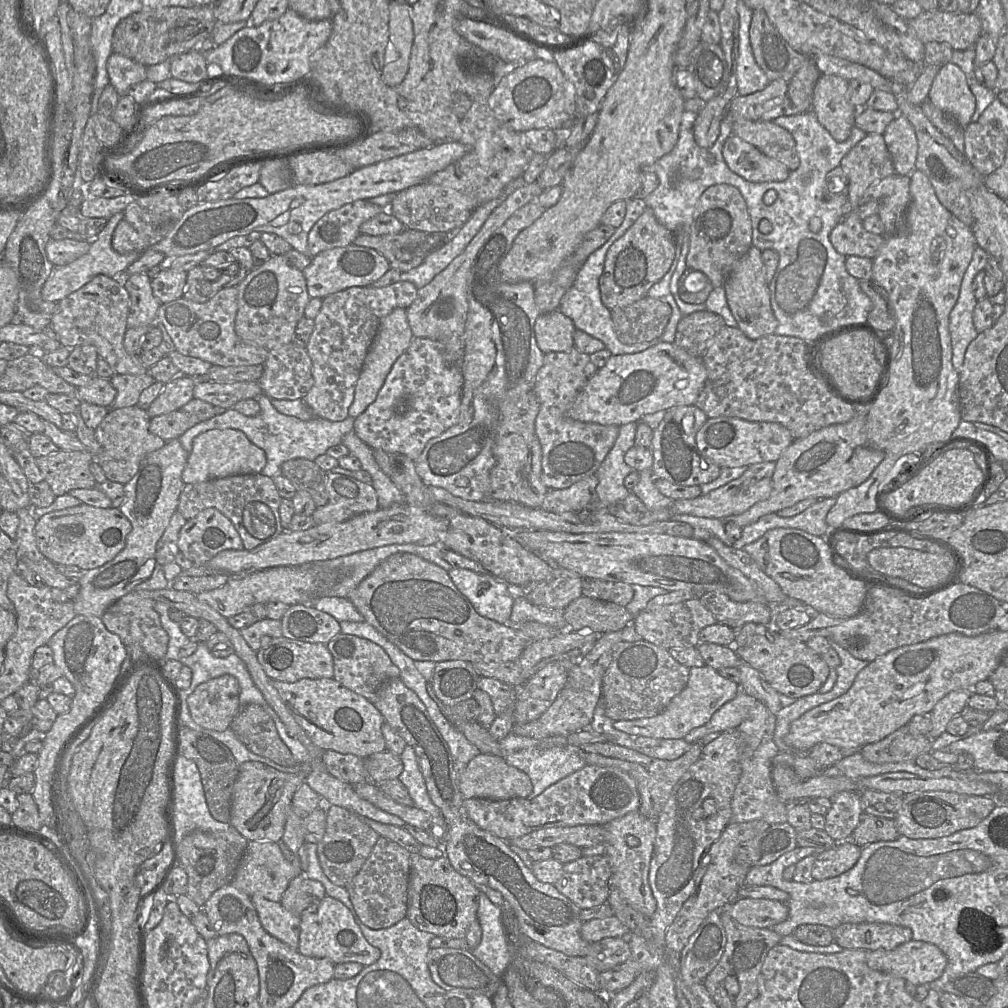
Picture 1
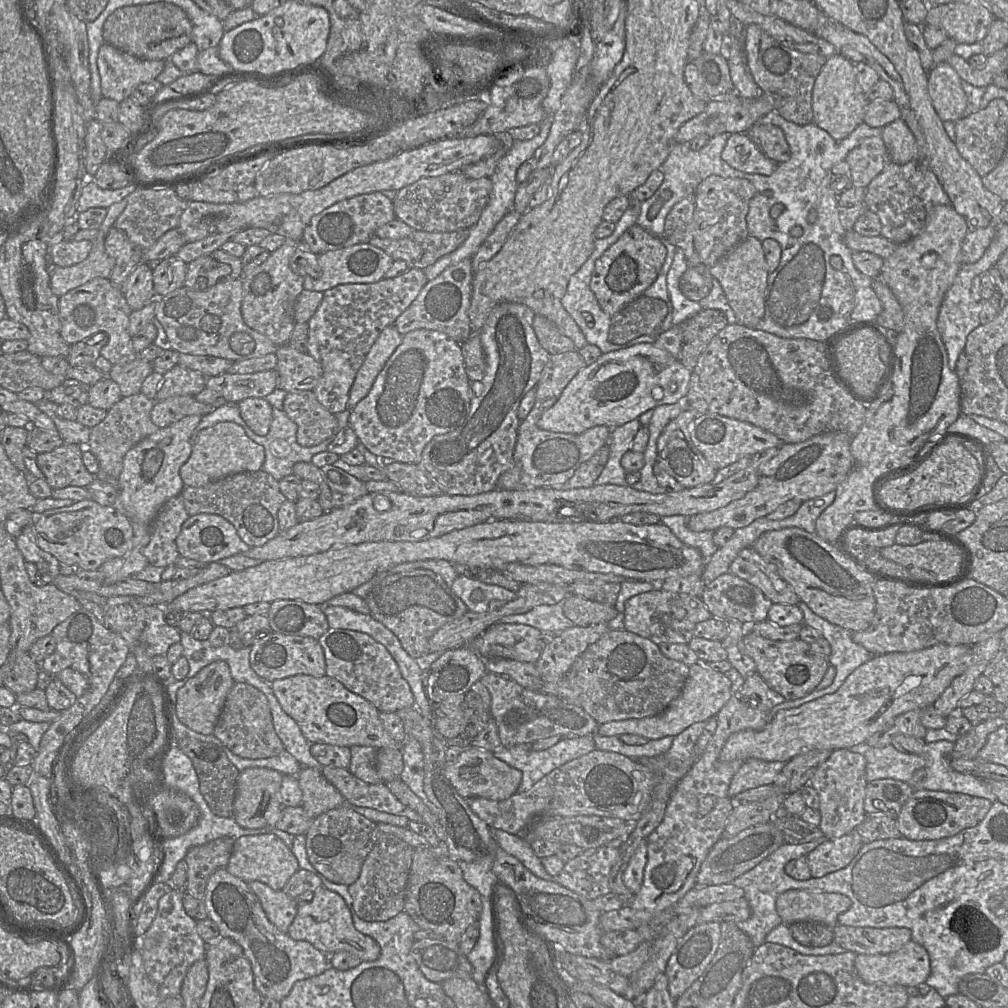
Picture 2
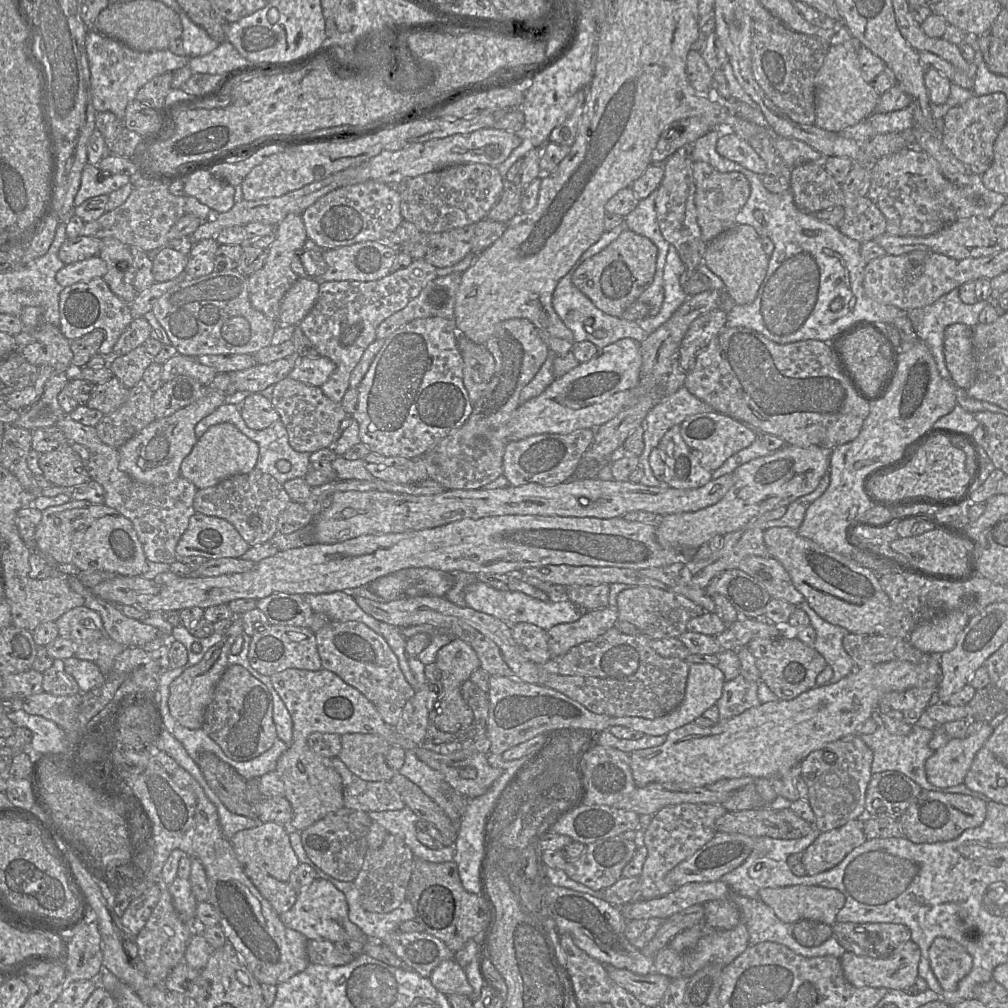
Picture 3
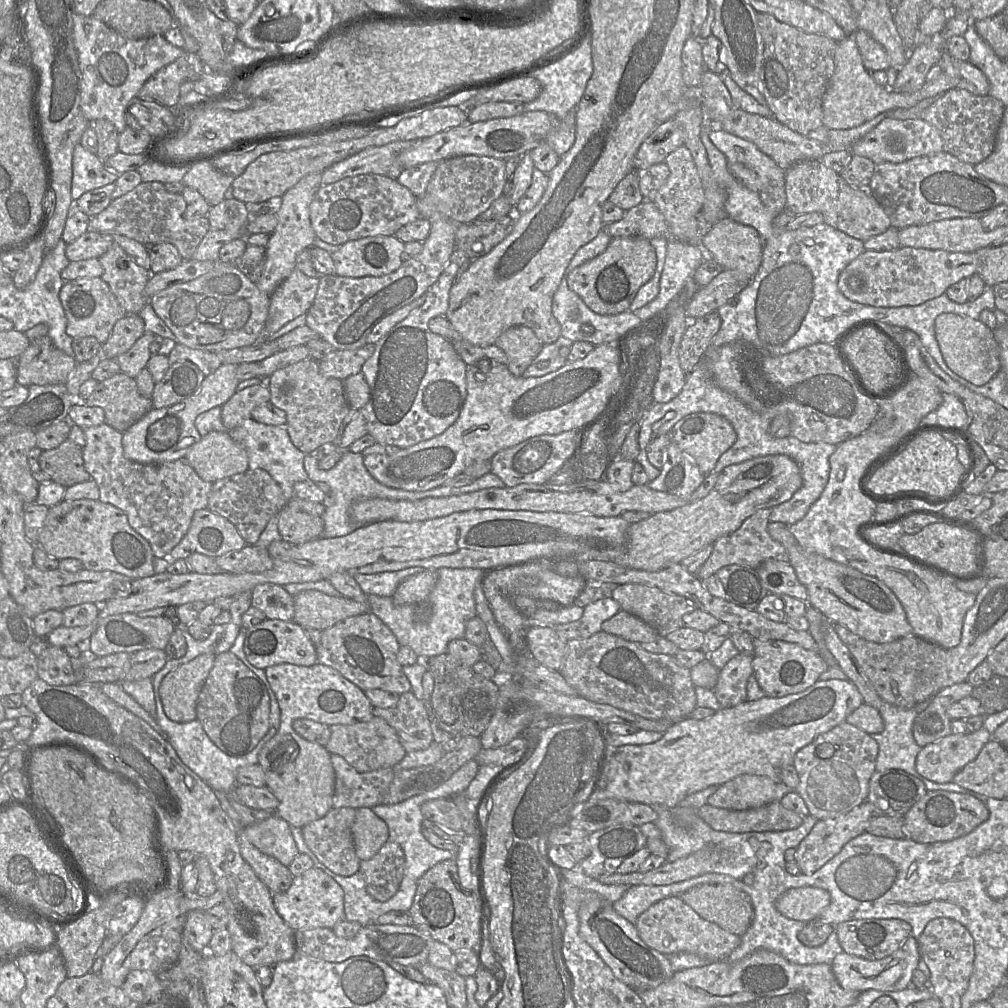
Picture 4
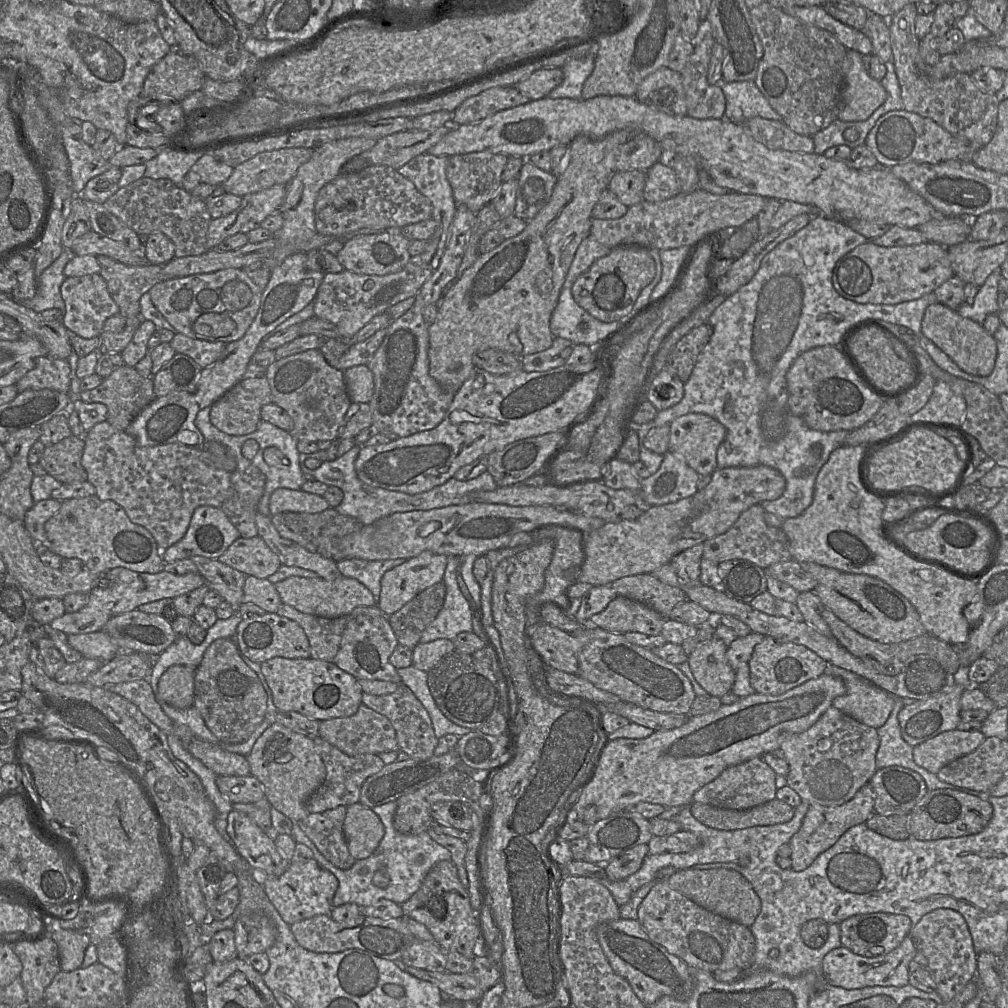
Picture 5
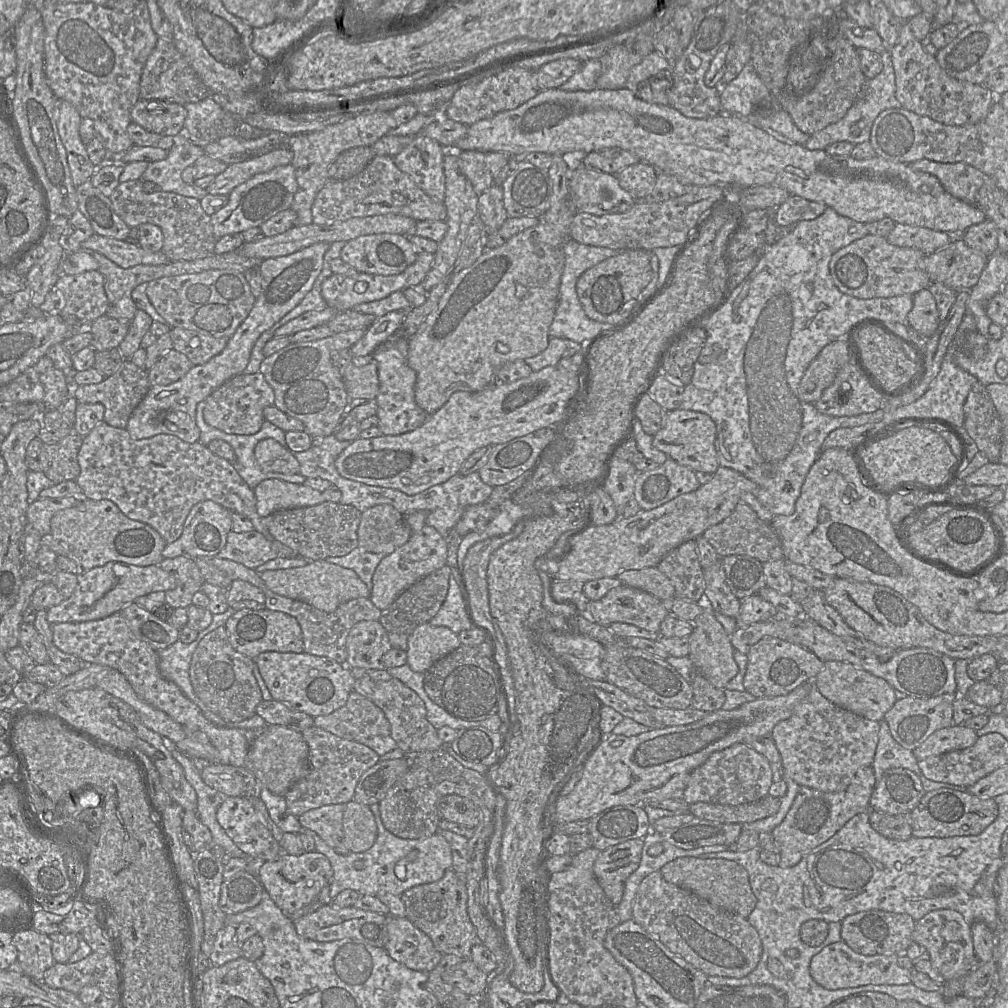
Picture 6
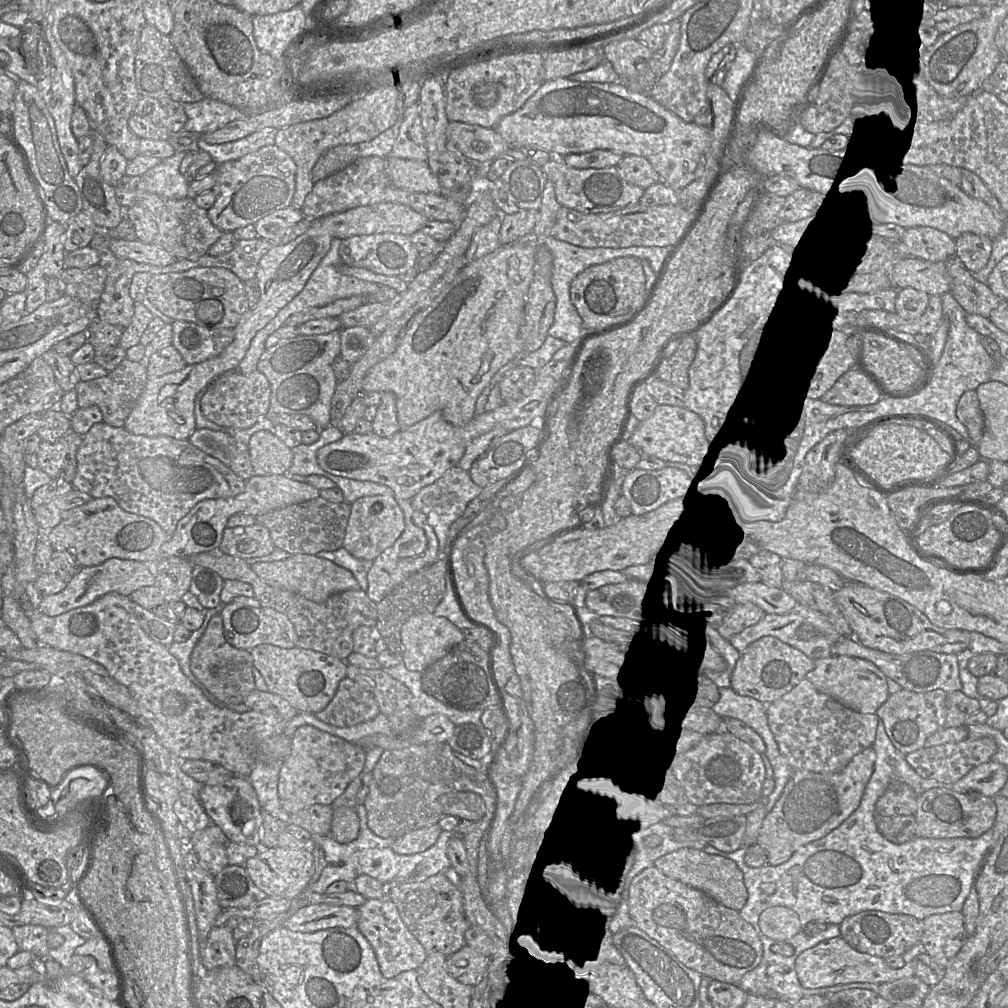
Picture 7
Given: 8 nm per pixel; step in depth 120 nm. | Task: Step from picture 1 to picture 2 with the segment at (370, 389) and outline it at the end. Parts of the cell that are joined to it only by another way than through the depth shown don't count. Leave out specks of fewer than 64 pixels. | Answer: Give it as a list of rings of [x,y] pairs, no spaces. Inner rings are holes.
[[[386,326],[378,335],[359,367],[349,391],[347,409],[351,410],[369,392],[376,376],[402,340],[395,326]]]

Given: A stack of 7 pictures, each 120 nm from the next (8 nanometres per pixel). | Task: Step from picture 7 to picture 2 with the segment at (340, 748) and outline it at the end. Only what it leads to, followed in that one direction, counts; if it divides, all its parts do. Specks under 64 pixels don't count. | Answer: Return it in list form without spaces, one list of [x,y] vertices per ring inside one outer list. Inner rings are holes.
[[[323,766],[322,774],[346,800],[346,804],[351,806],[368,807],[394,815],[404,816],[410,821],[423,822],[423,818],[410,807],[402,804],[388,789],[386,783],[369,784],[352,774],[347,768],[336,766]]]

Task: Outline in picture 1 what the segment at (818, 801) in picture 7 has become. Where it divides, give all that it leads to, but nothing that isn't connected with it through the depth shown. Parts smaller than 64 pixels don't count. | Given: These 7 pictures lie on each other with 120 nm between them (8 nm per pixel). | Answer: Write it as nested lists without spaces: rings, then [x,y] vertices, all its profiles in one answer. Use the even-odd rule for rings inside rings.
[[[848,839],[818,852],[811,872],[813,880],[825,880],[847,872],[857,863],[861,849],[862,847]]]

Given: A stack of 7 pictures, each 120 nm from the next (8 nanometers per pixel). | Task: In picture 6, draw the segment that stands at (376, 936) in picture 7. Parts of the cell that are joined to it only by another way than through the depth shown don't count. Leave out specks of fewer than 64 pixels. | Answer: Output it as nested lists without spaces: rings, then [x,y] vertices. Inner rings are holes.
[[[388,915],[386,928],[388,940],[384,949],[392,959],[423,972],[430,972],[438,965],[443,954],[407,917]]]

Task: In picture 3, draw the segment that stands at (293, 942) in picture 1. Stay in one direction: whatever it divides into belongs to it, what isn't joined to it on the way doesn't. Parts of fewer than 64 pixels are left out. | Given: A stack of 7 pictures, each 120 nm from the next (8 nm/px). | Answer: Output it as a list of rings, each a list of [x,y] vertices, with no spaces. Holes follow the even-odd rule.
[[[245,865],[244,871],[278,915],[288,911],[294,905],[297,891],[290,886],[288,881],[279,881],[259,869],[256,865]]]

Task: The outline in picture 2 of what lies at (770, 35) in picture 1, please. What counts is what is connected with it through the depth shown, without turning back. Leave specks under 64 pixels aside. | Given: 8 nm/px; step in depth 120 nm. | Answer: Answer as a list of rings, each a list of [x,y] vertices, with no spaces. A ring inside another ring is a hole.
[[[756,24],[746,26],[746,61],[754,81],[762,93],[780,97],[778,112],[798,125],[813,122],[812,91],[827,57],[802,53],[776,40]]]

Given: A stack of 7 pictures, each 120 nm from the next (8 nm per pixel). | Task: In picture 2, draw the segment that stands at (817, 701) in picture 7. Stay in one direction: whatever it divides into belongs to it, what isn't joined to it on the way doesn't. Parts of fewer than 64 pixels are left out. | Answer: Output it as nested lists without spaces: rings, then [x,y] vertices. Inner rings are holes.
[[[847,748],[832,750],[831,755],[821,763],[809,780],[819,796],[819,829],[823,837],[834,839],[848,834],[861,824],[865,817],[866,759],[863,755]]]

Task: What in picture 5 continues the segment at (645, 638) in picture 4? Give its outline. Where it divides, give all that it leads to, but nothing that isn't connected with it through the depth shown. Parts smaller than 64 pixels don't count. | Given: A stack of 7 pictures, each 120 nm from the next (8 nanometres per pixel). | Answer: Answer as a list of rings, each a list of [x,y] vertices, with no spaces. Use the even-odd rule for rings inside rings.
[[[618,595],[602,612],[591,617],[590,628],[599,627],[620,634],[639,632],[657,636],[661,634],[666,619],[650,607]]]

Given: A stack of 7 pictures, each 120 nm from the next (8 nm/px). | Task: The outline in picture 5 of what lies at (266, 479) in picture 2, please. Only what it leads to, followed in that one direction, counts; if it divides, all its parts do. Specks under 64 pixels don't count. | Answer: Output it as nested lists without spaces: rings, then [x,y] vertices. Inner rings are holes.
[[[256,466],[231,473],[233,495],[221,506],[221,510],[239,531],[241,537],[252,538],[258,535],[255,517],[258,504],[263,496],[266,476]]]

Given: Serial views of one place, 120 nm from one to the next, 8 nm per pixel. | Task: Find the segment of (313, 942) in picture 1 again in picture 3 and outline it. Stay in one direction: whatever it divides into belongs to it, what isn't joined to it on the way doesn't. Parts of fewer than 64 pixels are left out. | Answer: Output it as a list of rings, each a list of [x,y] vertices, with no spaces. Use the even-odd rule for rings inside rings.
[[[317,877],[310,885],[298,891],[294,905],[279,917],[284,926],[301,933],[307,940],[328,940],[336,943],[340,940],[352,939],[363,945],[363,954],[395,968],[406,968],[388,947],[382,942],[369,940],[361,929],[349,920],[344,894],[325,879]]]

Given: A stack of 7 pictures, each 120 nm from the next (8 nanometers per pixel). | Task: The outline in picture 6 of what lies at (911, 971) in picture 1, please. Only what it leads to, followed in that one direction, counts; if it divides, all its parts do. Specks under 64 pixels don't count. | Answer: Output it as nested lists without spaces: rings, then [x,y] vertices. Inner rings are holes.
[[[843,940],[824,946],[812,957],[810,974],[819,985],[830,990],[864,985],[903,985],[912,982],[911,970],[899,966],[897,954],[858,954]]]

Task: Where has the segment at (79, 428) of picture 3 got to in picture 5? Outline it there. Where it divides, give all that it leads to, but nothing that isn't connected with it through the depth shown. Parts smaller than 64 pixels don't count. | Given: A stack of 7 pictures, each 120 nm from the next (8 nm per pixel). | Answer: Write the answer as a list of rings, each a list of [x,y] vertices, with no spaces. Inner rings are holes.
[[[106,420],[96,424],[84,435],[81,464],[102,501],[113,500],[123,507],[129,519],[145,527],[154,537],[160,551],[180,541],[187,532],[192,515],[199,506],[221,508],[233,495],[231,473],[211,464],[211,453],[203,447],[173,442],[157,446],[140,446],[126,431],[114,428]]]

